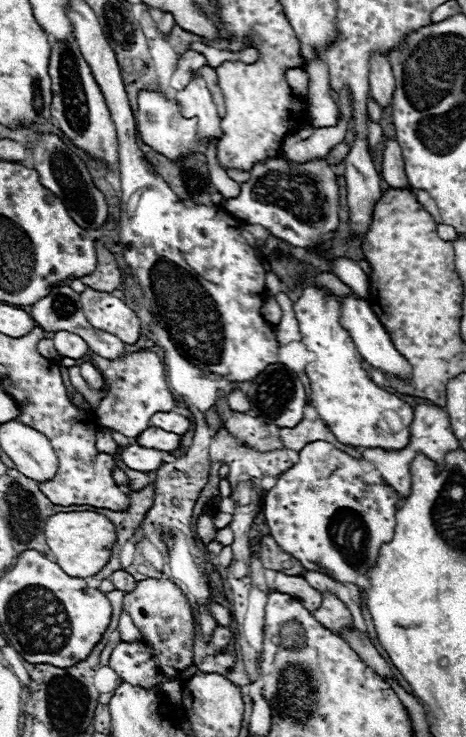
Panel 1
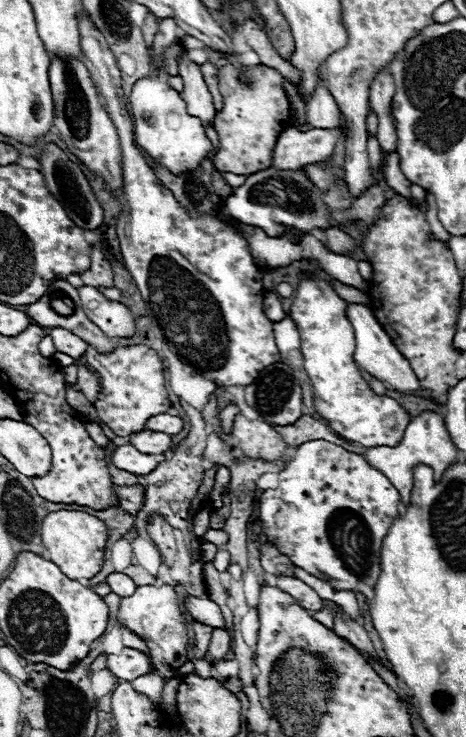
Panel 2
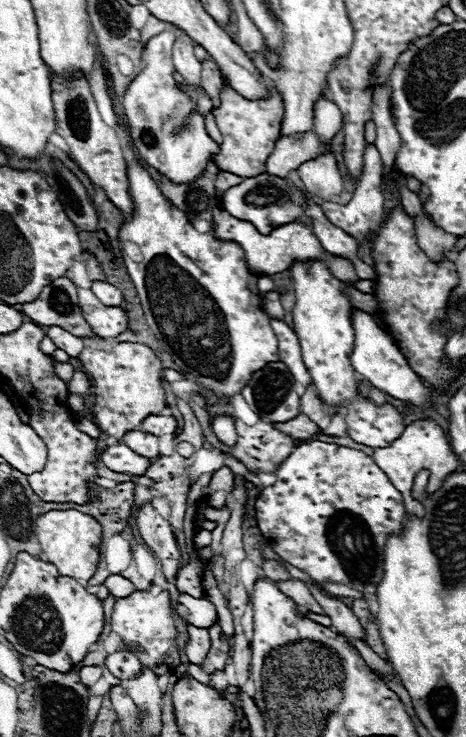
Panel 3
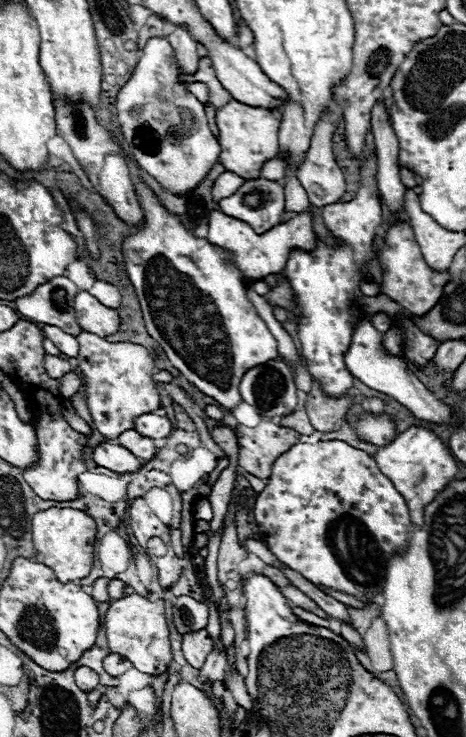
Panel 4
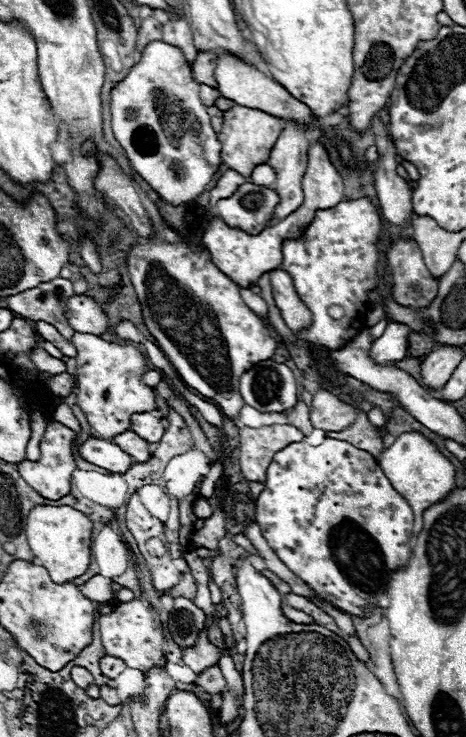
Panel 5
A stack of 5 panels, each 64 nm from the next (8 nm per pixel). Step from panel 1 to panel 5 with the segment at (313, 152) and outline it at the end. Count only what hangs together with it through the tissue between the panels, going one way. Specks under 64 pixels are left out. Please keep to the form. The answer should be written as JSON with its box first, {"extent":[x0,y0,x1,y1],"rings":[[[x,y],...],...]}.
{"extent":[248,164,276,186],"rings":[[[258,164],[254,170],[252,170],[252,174],[250,174],[250,178],[248,178],[252,184],[260,184],[260,186],[272,186],[274,184],[274,180],[276,180],[276,174],[274,174],[274,170],[268,166],[268,164]]]}

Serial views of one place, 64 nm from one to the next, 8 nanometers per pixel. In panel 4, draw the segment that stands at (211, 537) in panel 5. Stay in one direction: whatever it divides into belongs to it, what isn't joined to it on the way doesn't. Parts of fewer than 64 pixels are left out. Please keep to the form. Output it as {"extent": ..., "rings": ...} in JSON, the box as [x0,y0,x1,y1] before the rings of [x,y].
{"extent":[204,468,236,538],"rings":[[[226,468],[222,470],[222,474],[218,476],[216,484],[212,486],[210,494],[208,494],[208,502],[212,504],[212,510],[214,510],[214,518],[210,520],[210,528],[204,532],[208,538],[216,532],[222,530],[222,522],[224,522],[224,516],[226,516],[226,510],[228,510],[228,504],[230,504],[230,498],[232,498],[232,488],[234,488],[234,478],[236,478],[236,472],[234,468]]]}

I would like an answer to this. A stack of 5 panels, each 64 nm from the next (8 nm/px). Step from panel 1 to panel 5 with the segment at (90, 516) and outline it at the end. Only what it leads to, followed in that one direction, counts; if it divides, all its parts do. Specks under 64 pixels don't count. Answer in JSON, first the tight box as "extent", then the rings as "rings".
{"extent":[24,506,92,584],"rings":[[[34,506],[32,512],[28,514],[24,530],[26,530],[28,546],[30,546],[32,554],[34,554],[34,558],[30,562],[48,568],[48,574],[58,584],[72,582],[74,578],[82,576],[88,570],[88,564],[90,564],[90,542],[92,542],[92,520],[86,514],[74,510],[72,506]]]}

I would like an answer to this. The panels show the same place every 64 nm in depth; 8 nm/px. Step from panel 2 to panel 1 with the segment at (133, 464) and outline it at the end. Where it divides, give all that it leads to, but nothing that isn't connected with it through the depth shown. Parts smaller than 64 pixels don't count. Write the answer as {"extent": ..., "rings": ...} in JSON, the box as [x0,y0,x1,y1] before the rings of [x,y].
{"extent":[118,444,164,472],"rings":[[[130,444],[130,446],[126,446],[126,448],[122,448],[118,452],[118,458],[130,470],[152,472],[152,470],[158,470],[160,464],[164,462],[162,460],[164,452],[160,452],[160,450],[148,450],[148,448],[142,448],[138,444]]]}

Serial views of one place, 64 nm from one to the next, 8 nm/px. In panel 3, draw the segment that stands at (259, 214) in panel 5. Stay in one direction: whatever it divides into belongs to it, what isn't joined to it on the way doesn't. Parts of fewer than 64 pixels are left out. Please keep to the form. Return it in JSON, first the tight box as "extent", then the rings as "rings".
{"extent":[222,174,304,234],"rings":[[[260,174],[254,178],[246,178],[242,184],[230,188],[222,196],[222,208],[234,218],[250,222],[260,234],[270,234],[274,228],[278,228],[282,224],[300,220],[300,216],[304,214],[302,192],[304,192],[302,188],[298,188],[296,184],[292,184],[288,180]]]}

